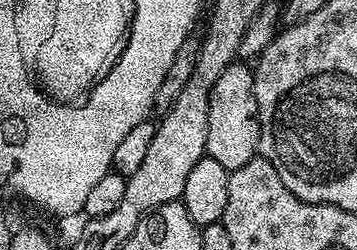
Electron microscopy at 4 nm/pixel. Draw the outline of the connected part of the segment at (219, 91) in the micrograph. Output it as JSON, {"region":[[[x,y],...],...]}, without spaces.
{"region":[[[247,63],[230,65],[215,83],[209,99],[209,135],[206,156],[217,159],[228,171],[245,167],[257,155],[259,112],[255,98],[255,74]]]}

